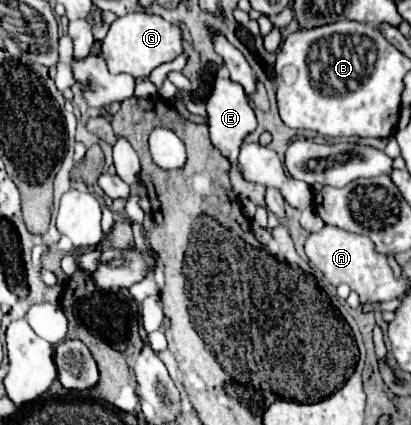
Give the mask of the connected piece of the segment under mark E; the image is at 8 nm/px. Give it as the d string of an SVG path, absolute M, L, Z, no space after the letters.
M216 78L212 92L206 100L206 108L208 108L208 126L210 126L210 140L212 144L230 160L236 162L240 152L240 144L244 142L244 138L254 132L256 128L256 116L252 112L252 108L248 106L248 98L244 94L244 88L240 88L240 84L226 80L226 78Z

